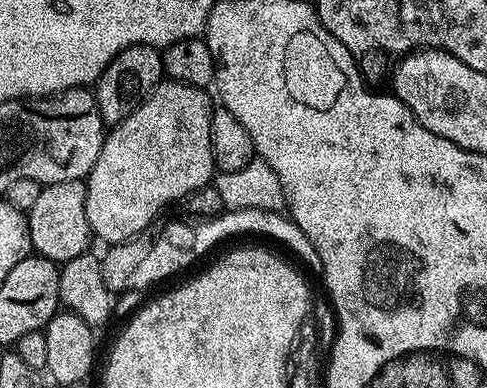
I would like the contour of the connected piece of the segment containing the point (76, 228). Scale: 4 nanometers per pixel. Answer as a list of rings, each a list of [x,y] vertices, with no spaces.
[[[83,179],[58,181],[41,186],[34,209],[26,212],[32,251],[35,254],[63,265],[89,250],[88,242],[93,242],[94,236],[90,221],[86,221],[87,188],[88,184]]]

